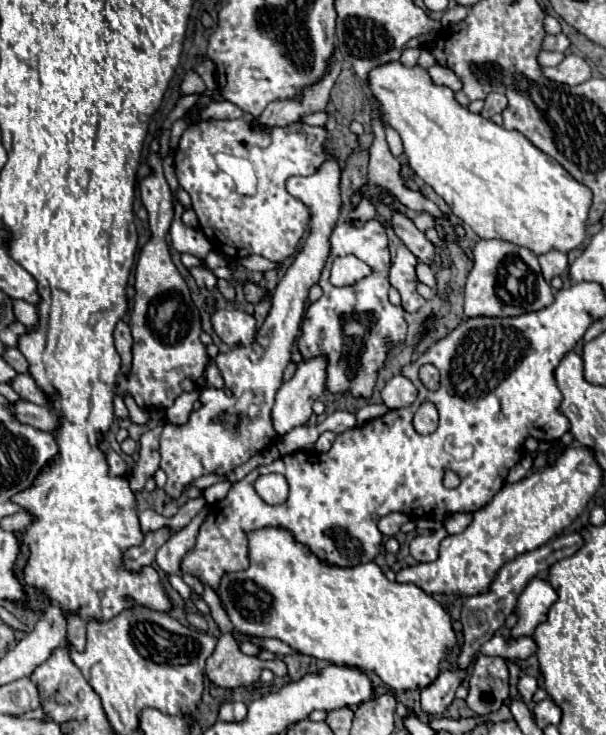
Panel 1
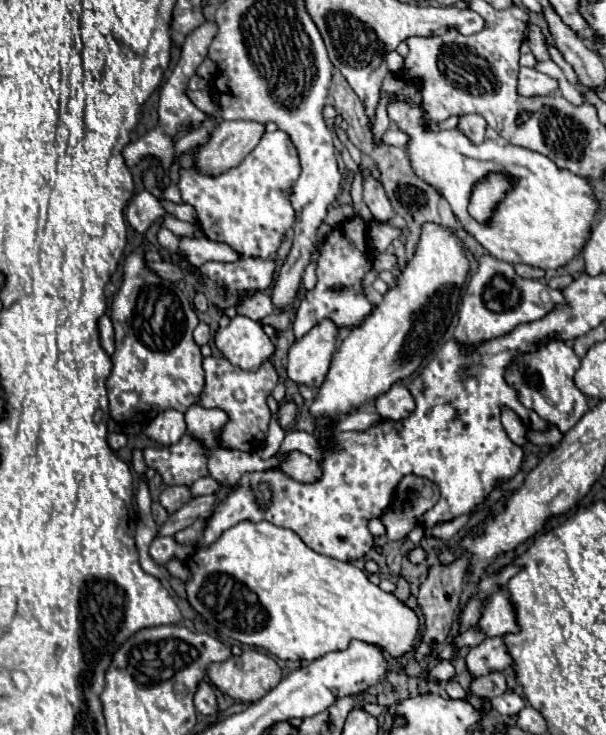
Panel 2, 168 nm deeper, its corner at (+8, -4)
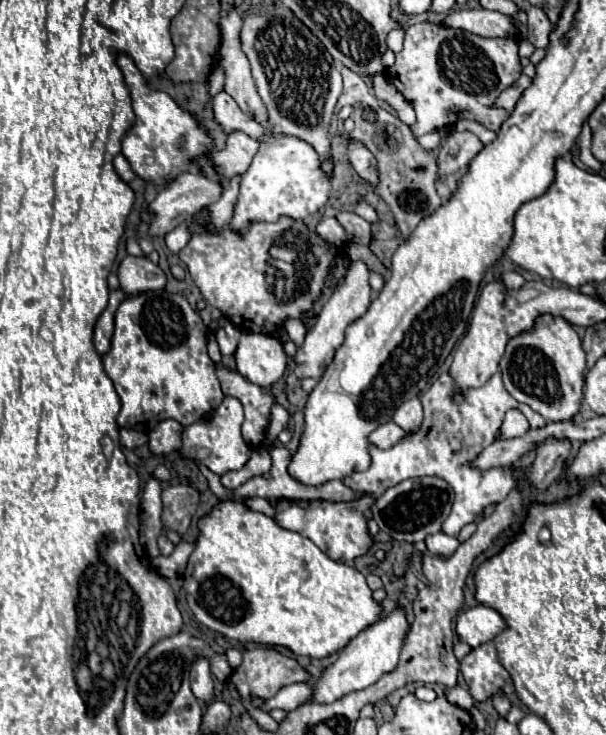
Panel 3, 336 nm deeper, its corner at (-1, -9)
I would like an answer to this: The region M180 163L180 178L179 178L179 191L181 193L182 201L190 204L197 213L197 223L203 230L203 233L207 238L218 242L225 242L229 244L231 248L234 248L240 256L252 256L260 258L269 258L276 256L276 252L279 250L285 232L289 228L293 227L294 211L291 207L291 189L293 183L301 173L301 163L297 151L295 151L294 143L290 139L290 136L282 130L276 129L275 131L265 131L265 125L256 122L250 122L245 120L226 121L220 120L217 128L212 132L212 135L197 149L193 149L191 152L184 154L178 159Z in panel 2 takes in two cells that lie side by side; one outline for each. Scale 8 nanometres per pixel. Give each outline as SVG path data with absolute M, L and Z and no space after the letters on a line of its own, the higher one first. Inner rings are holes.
M220 120L208 141L196 149L193 157L196 170L204 176L217 177L231 168L236 168L236 165L240 165L244 157L248 156L249 152L257 146L264 133L265 125L261 123L245 120Z
M282 130L265 131L257 146L244 157L236 168L231 168L221 176L204 176L194 166L196 149L178 159L180 163L179 191L182 201L190 204L197 213L197 223L207 238L225 242L240 256L269 258L276 256L285 232L293 227L294 211L291 207L291 189L301 173L301 163L290 136Z

